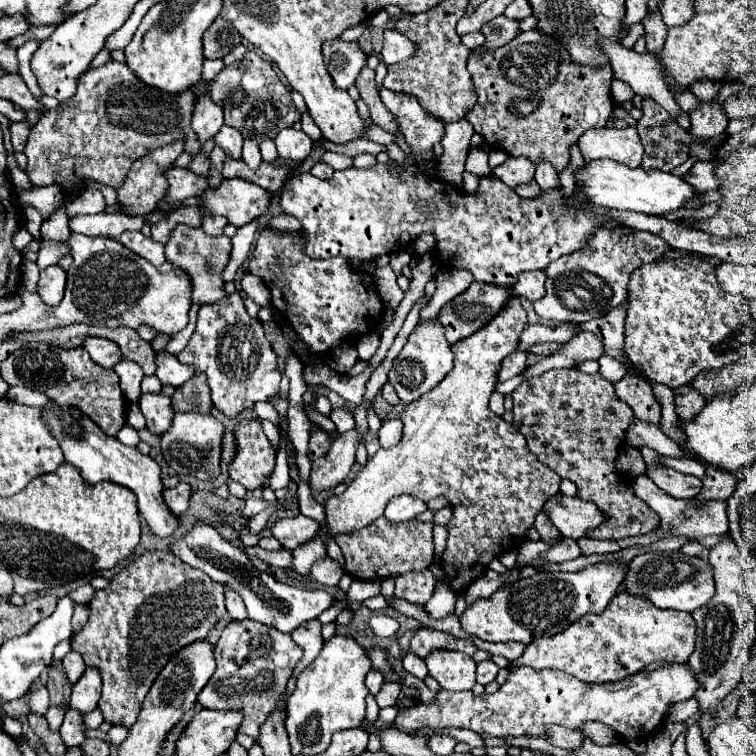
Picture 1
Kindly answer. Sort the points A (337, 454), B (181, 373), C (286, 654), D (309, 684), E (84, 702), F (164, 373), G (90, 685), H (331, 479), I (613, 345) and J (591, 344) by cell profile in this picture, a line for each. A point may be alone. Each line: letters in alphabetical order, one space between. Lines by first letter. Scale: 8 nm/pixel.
A H
B F
C
D
E G
I
J

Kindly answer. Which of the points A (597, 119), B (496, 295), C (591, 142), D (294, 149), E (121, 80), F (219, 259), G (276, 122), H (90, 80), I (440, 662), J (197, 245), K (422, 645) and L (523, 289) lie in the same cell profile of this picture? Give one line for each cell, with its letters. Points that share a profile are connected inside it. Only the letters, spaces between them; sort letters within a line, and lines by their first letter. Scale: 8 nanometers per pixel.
A
B
C
D
E H
F J
G
I
K
L

